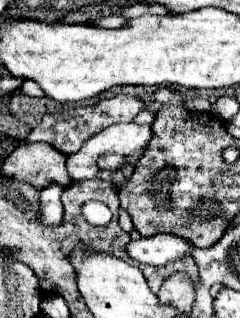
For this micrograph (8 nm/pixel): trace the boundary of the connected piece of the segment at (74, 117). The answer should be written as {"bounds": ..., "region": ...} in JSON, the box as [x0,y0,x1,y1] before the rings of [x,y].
{"bounds":[24,95,144,155],"region":[[[116,95],[112,99],[98,101],[90,107],[78,107],[78,109],[68,109],[68,111],[54,113],[54,115],[44,115],[42,121],[30,131],[30,135],[24,141],[26,143],[48,143],[60,153],[72,155],[72,153],[78,153],[84,141],[90,139],[92,135],[116,123],[130,123],[142,109],[144,109],[144,103],[140,99],[130,97],[130,95]]]}

